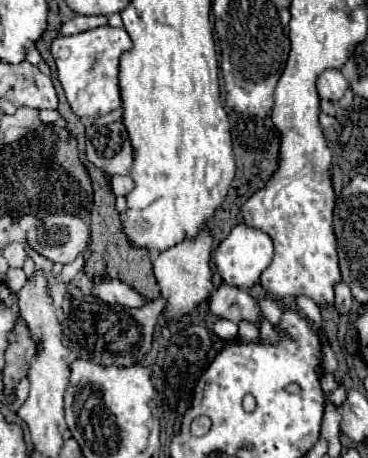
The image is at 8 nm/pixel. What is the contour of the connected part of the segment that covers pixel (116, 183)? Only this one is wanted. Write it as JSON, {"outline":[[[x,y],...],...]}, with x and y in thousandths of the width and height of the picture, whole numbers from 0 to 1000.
{"outline":[[[302,384],[302,415],[313,428],[345,428],[356,410],[361,410],[361,393],[351,384]]]}

